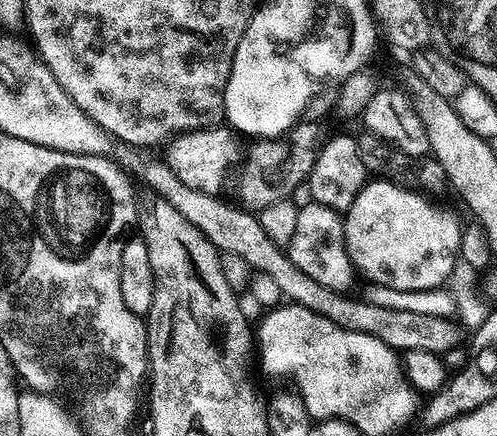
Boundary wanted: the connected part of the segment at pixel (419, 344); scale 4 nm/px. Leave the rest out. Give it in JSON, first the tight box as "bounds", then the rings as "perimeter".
{"bounds":[152,159,466,354],"perimeter":[[[163,159],[152,164],[152,182],[157,187],[158,194],[167,201],[188,222],[194,222],[202,234],[212,243],[216,251],[239,254],[246,258],[253,273],[270,274],[274,282],[282,289],[284,300],[293,304],[301,304],[306,310],[314,310],[314,314],[322,314],[322,318],[330,318],[342,330],[354,330],[358,334],[370,334],[378,338],[378,342],[386,342],[386,346],[395,348],[403,354],[410,350],[426,350],[443,354],[461,347],[466,340],[466,332],[459,328],[457,322],[450,316],[435,316],[434,314],[414,314],[414,310],[390,310],[390,306],[374,306],[363,298],[352,297],[352,294],[336,292],[330,286],[322,286],[322,282],[314,282],[310,274],[298,270],[294,262],[290,262],[287,251],[281,245],[270,242],[266,230],[262,230],[259,215],[243,208],[235,208],[232,204],[220,200],[219,195],[211,196],[202,190],[194,190],[170,170]]]}

